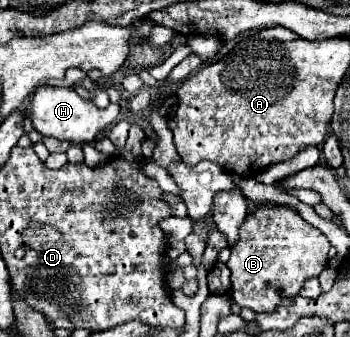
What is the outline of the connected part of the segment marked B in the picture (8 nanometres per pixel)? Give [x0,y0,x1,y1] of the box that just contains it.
[227,205,331,311]

